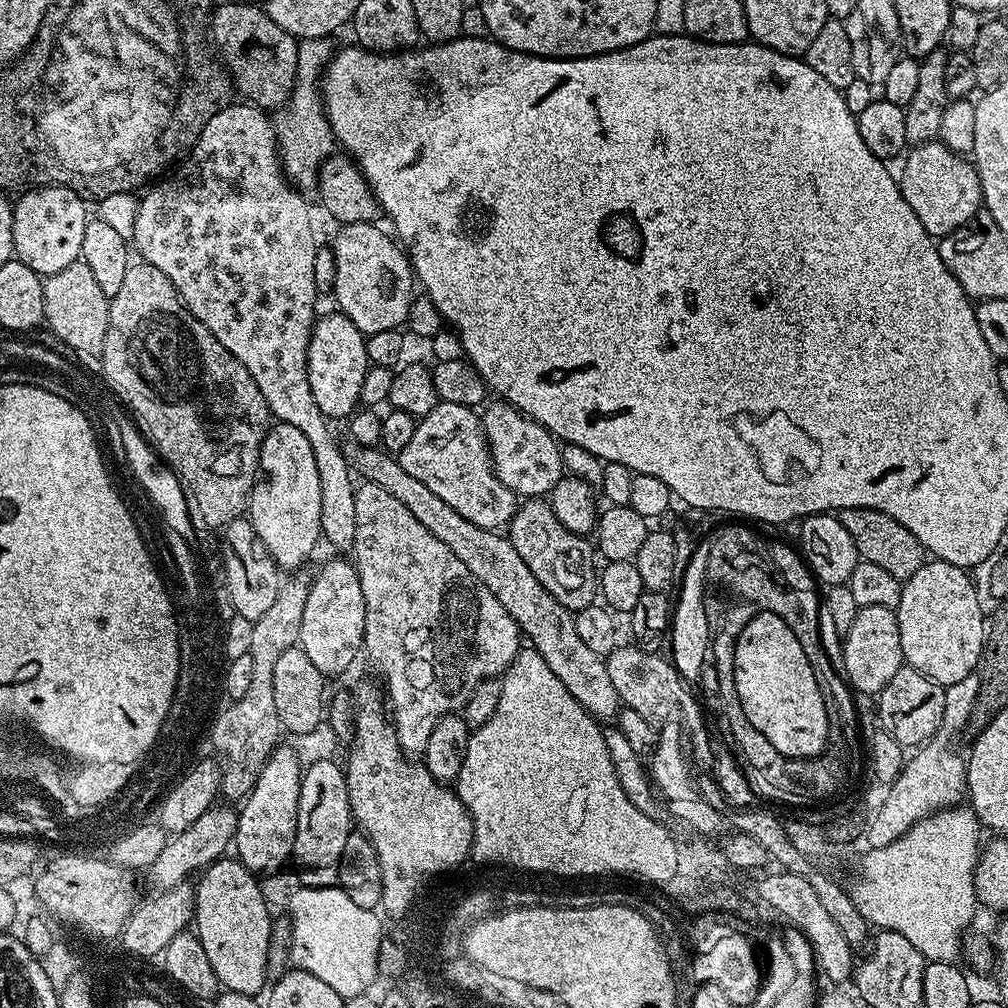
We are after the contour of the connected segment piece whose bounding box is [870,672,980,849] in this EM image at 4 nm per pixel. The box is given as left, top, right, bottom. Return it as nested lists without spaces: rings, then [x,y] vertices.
[[[979,673],[966,675],[959,682],[945,687],[945,709],[942,714],[942,723],[931,739],[921,745],[905,761],[899,777],[893,782],[894,790],[890,798],[883,804],[880,816],[876,818],[870,834],[870,848],[885,848],[902,834],[906,833],[925,817],[939,812],[944,808],[959,805],[967,795],[968,770],[965,757],[956,750],[958,734],[967,729],[970,714],[973,713],[980,689]]]

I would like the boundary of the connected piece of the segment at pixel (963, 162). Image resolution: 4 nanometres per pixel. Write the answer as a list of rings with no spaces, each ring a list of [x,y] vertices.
[[[933,142],[915,145],[903,160],[904,169],[898,172],[902,198],[910,202],[910,210],[918,214],[918,222],[922,222],[922,226],[926,226],[934,238],[950,235],[981,211],[984,195],[976,166],[971,159],[950,150],[942,143]]]

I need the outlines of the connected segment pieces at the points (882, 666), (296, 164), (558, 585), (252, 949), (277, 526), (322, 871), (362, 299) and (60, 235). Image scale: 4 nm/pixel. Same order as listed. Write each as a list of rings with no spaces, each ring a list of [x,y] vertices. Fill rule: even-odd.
[[[886,606],[857,608],[854,622],[850,622],[850,630],[844,639],[842,672],[847,683],[857,693],[872,698],[884,689],[886,682],[890,682],[890,678],[894,678],[894,674],[898,674],[902,667],[905,667],[905,662],[895,611]]]
[[[328,38],[299,41],[296,87],[274,116],[276,147],[280,149],[280,163],[284,166],[284,175],[301,190],[315,189],[316,175],[320,172],[322,162],[334,152],[332,127],[328,115],[324,112],[321,89],[317,87],[322,73],[328,67],[328,61],[334,55],[332,42]]]
[[[525,499],[506,526],[506,535],[522,562],[530,566],[530,574],[573,614],[590,607],[597,599],[598,564],[592,561],[593,545],[585,537],[566,530],[547,499]]]
[[[221,858],[203,869],[194,884],[194,933],[221,985],[227,991],[247,996],[263,993],[268,984],[266,956],[274,917],[268,913],[264,892],[256,880],[259,879],[239,860]]]
[[[279,422],[273,423],[271,427],[269,427],[266,438],[262,442],[262,450],[260,451],[260,472],[262,475],[257,479],[256,484],[252,488],[252,494],[248,498],[247,515],[252,521],[258,538],[266,546],[266,550],[272,555],[274,562],[281,570],[303,569],[305,567],[304,563],[308,560],[308,555],[315,550],[316,543],[321,543],[322,540],[322,533],[320,531],[320,519],[322,518],[322,486],[318,486],[318,462],[314,462],[314,450],[310,450],[310,442],[306,442],[306,434],[302,434],[302,430],[298,430],[295,426],[281,424]]]
[[[316,760],[303,769],[298,794],[298,818],[294,834],[294,864],[300,867],[299,883],[306,888],[331,888],[339,881],[342,850],[346,846],[346,838],[354,831],[350,794],[348,793],[348,777],[345,769],[340,768],[332,760]]]
[[[372,222],[345,224],[339,229],[336,241],[330,244],[336,259],[335,307],[350,318],[365,337],[382,330],[399,329],[408,319],[414,295],[414,273],[407,252],[387,231],[384,233],[376,226]]]
[[[60,184],[32,186],[24,194],[12,205],[15,259],[30,266],[41,278],[58,274],[58,270],[66,270],[66,266],[80,259],[82,237],[90,219],[89,205],[85,197]]]

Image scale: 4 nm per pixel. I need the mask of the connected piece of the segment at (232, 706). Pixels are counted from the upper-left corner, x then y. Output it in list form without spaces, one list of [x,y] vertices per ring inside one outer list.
[[[300,570],[281,583],[278,590],[278,598],[274,598],[274,606],[262,614],[262,618],[252,621],[252,633],[250,634],[250,650],[248,657],[252,665],[250,666],[250,686],[246,689],[246,694],[238,698],[235,702],[229,703],[221,708],[217,714],[214,726],[210,730],[210,737],[216,742],[216,748],[220,749],[221,755],[224,756],[225,778],[224,790],[220,794],[225,801],[240,802],[251,792],[253,786],[258,782],[262,774],[262,766],[270,758],[270,754],[281,743],[282,729],[278,710],[274,707],[274,666],[278,662],[278,657],[291,648],[297,647],[302,630],[302,610],[306,610],[306,594],[310,594],[312,585],[309,573]]]

